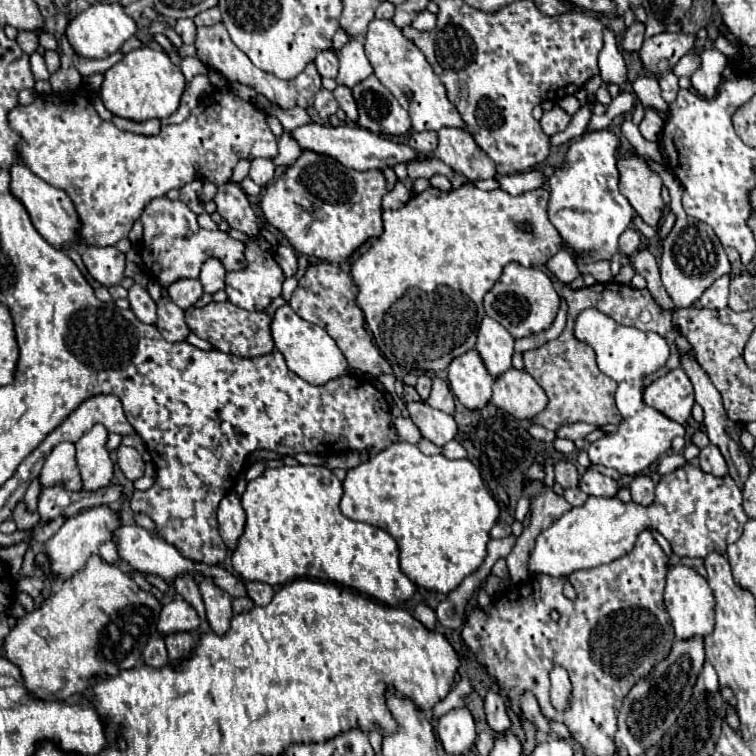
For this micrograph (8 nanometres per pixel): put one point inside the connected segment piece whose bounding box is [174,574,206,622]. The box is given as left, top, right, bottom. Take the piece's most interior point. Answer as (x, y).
(186, 587)

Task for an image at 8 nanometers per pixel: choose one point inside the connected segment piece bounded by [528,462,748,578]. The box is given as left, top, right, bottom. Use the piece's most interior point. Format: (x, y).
(689, 506)

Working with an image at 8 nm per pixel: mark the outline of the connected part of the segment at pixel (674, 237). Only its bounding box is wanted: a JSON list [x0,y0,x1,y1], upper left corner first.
[650,162,730,308]

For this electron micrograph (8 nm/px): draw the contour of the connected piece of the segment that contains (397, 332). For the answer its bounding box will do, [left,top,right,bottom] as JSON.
[352,186,562,372]

